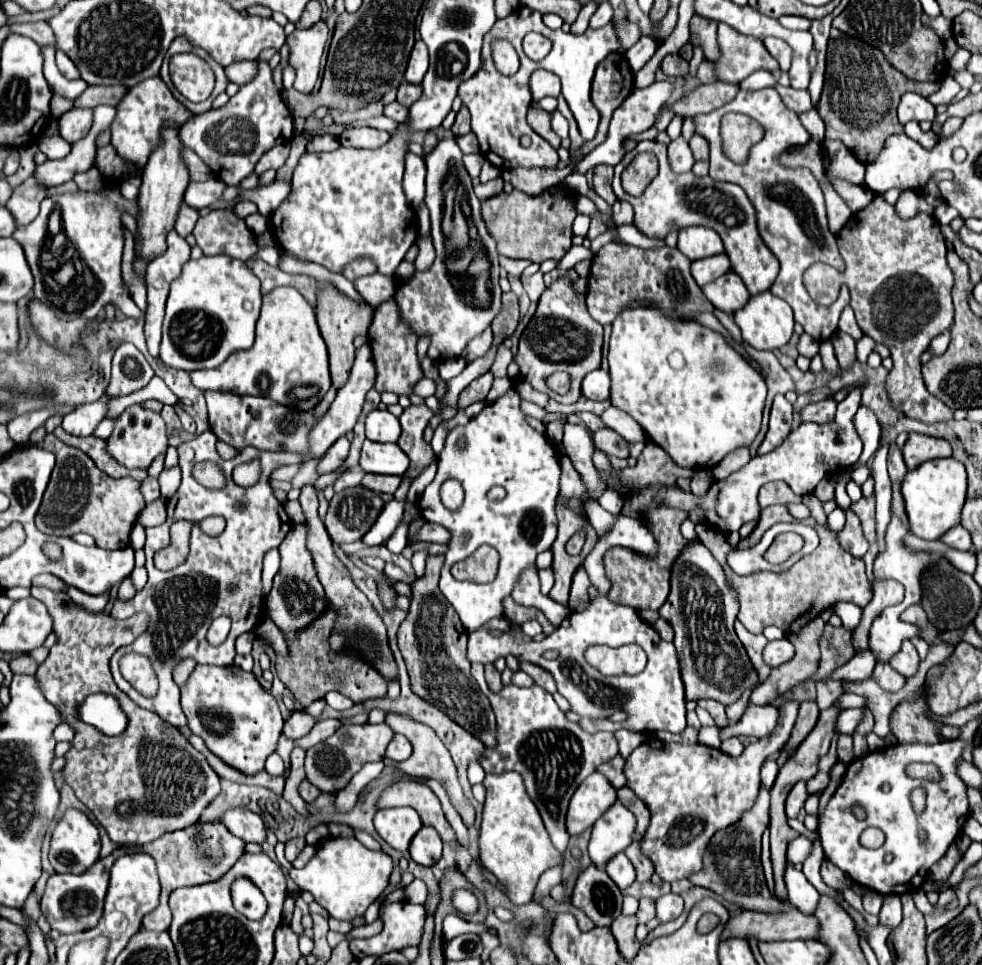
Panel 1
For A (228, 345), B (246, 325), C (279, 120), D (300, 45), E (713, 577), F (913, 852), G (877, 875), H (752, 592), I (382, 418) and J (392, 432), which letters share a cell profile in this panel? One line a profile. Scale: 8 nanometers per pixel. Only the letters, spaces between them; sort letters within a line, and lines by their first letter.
A B
C
D
E
F G
H
I J

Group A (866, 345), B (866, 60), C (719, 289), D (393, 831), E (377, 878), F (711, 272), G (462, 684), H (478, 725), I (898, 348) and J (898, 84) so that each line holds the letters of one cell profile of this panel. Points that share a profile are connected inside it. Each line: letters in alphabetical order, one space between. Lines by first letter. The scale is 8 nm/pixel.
A
B J
C
D
E
F
G H
I

